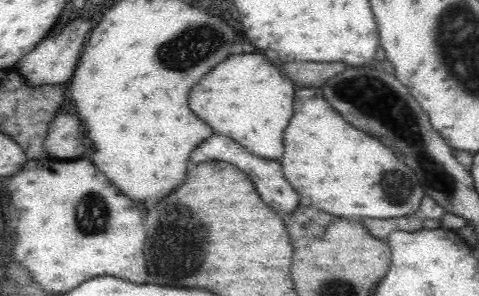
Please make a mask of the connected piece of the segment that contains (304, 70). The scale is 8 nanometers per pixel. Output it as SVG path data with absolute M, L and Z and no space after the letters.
M282 62L280 70L292 82L300 84L302 88L308 88L308 86L326 84L326 80L344 72L346 64L344 62Z

